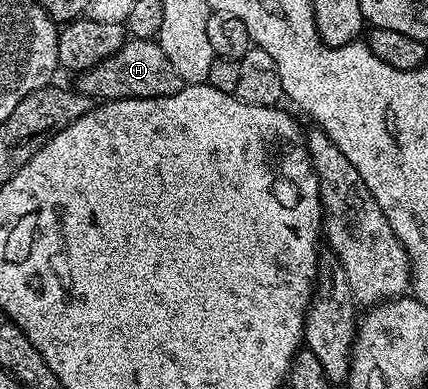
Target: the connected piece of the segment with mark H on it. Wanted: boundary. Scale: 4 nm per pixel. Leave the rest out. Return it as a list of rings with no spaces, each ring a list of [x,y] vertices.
[[[126,40],[124,47],[115,56],[103,59],[78,77],[81,78],[75,82],[77,92],[105,101],[115,101],[119,97],[166,97],[175,95],[187,84],[179,71],[175,71],[171,59],[167,59],[163,47],[156,40]]]

